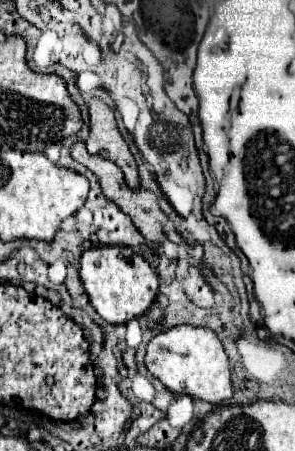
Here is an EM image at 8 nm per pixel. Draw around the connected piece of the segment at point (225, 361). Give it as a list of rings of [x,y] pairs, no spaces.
[[[179,325],[161,331],[147,343],[145,365],[149,373],[157,377],[173,393],[185,393],[193,399],[203,399],[215,405],[235,395],[235,385],[231,379],[231,361],[219,337],[205,327]]]

